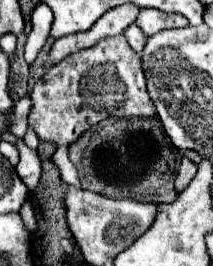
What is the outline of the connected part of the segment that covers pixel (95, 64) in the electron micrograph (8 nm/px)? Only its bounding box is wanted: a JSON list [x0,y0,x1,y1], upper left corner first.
[28,35,156,147]

